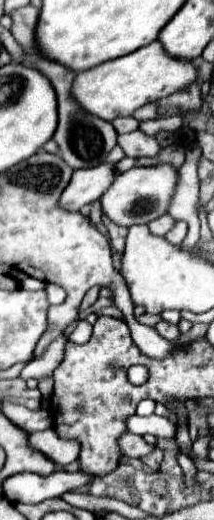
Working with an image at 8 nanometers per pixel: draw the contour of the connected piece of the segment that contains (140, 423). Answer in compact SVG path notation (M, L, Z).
M130 416L126 420L126 426L128 426L128 432L134 432L134 434L154 434L158 438L174 438L176 434L176 424L164 416Z

